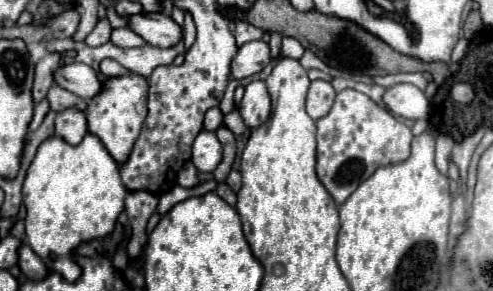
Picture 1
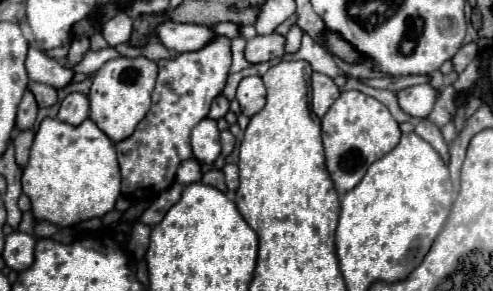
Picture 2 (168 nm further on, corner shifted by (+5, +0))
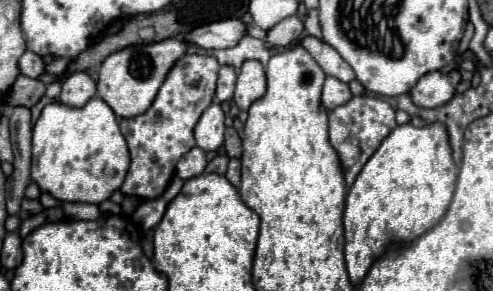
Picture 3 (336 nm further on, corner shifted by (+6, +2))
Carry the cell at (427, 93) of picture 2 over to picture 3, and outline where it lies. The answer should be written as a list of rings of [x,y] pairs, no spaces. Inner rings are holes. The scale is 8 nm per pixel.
[[[435,70],[435,72],[425,74],[409,94],[417,106],[437,108],[455,98],[459,82],[461,82],[461,74],[457,70],[449,74]]]

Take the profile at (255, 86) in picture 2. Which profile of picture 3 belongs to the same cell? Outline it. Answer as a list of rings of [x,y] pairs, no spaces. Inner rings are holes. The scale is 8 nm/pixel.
[[[257,60],[243,62],[237,78],[237,88],[233,94],[233,102],[247,110],[255,100],[259,100],[265,94],[265,68]]]

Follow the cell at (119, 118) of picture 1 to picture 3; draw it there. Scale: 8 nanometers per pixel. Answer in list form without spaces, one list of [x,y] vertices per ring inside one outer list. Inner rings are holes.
[[[169,38],[151,44],[135,44],[111,54],[99,68],[97,96],[103,98],[117,118],[133,118],[145,112],[155,100],[165,76],[175,62],[187,52],[189,42],[181,38]]]

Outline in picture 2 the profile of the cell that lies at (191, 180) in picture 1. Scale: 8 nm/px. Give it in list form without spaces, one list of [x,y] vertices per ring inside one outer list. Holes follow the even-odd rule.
[[[194,158],[182,162],[182,166],[180,166],[178,172],[176,172],[176,182],[182,184],[182,186],[192,184],[192,182],[200,182],[200,178],[202,178],[200,164],[198,164]]]

